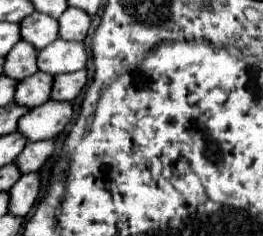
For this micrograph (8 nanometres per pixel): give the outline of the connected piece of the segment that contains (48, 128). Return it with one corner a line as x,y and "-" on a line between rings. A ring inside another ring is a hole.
46,101
44,105
38,105
30,109
28,115
24,115
18,123
18,129
28,141
42,141
56,137
74,117
74,107
70,101

